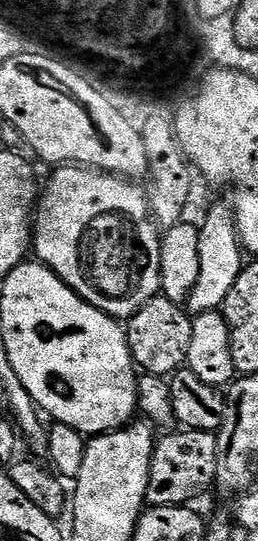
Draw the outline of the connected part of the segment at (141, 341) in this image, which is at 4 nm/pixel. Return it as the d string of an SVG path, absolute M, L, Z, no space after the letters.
M164 296L153 298L127 322L129 351L134 363L146 374L168 379L187 363L192 327L193 318L182 303L172 302Z

